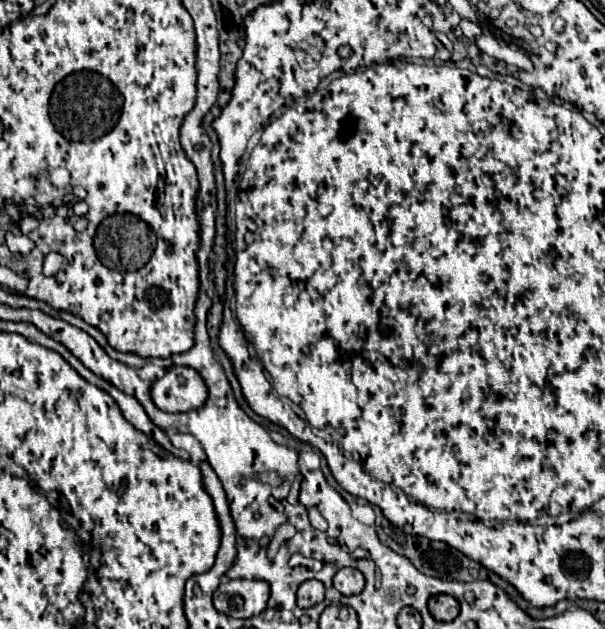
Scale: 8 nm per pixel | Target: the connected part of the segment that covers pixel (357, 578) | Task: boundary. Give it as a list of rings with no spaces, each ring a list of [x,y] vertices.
[[[340,568],[334,576],[334,588],[338,592],[342,592],[344,596],[354,596],[354,594],[362,592],[364,584],[366,584],[366,578],[356,568]]]

